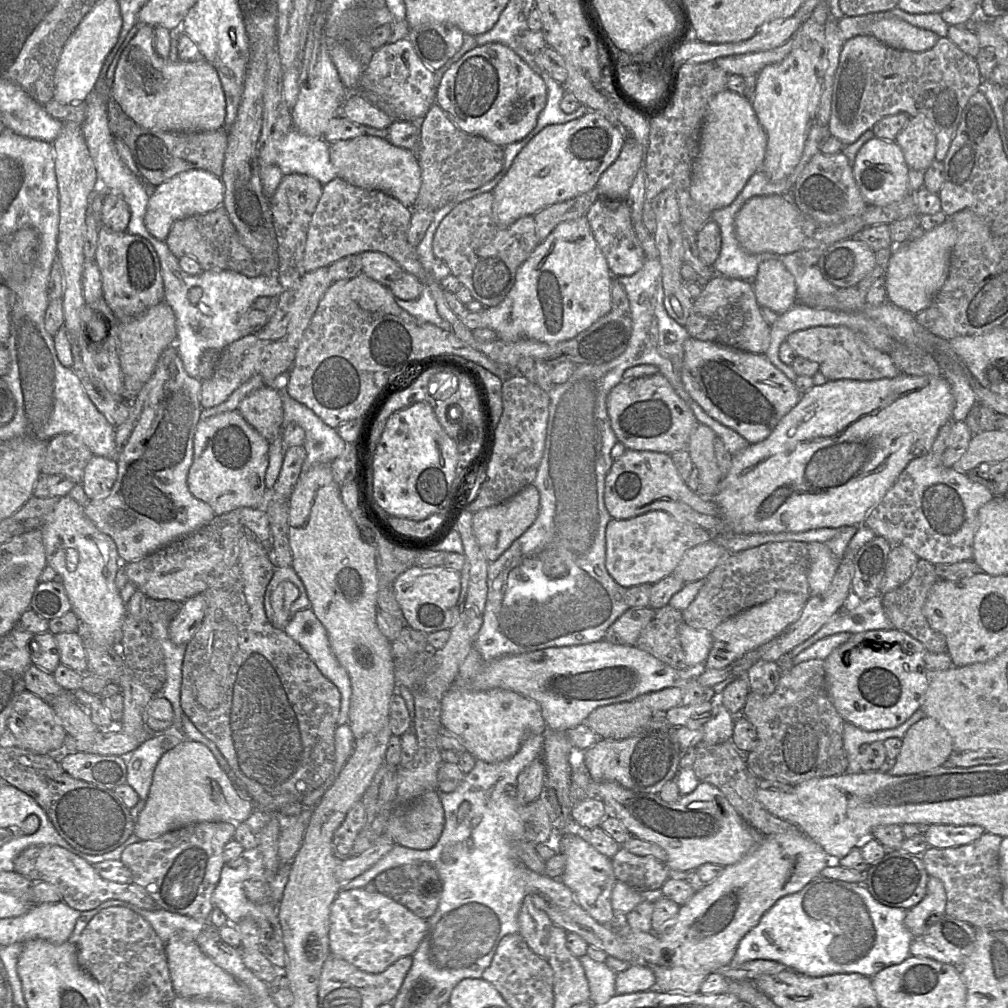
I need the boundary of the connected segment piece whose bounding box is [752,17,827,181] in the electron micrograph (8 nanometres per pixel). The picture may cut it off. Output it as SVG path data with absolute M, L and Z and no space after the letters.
M807 19L792 35L793 45L780 62L766 65L757 74L752 106L767 135L762 168L771 180L791 175L801 160L806 138L816 121L822 85L827 67L824 25Z

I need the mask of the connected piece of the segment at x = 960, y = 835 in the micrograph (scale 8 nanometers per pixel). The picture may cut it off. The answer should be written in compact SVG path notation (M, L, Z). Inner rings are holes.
M930 824L924 836L929 847L949 848L969 844L984 832L979 825Z

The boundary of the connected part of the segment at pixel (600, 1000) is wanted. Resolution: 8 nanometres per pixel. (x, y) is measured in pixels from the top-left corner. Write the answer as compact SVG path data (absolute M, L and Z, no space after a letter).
M585 955L579 958L588 981L590 1001L593 1005L604 1004L614 995L616 972L606 963L597 962Z

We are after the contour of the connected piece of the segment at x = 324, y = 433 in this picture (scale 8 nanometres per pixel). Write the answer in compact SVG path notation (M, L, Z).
M276 385L283 406L283 429L291 422L298 424L305 432L304 448L306 458L302 472L315 464L330 464L344 451L347 443L337 430L326 425L310 408L293 399L281 385Z

